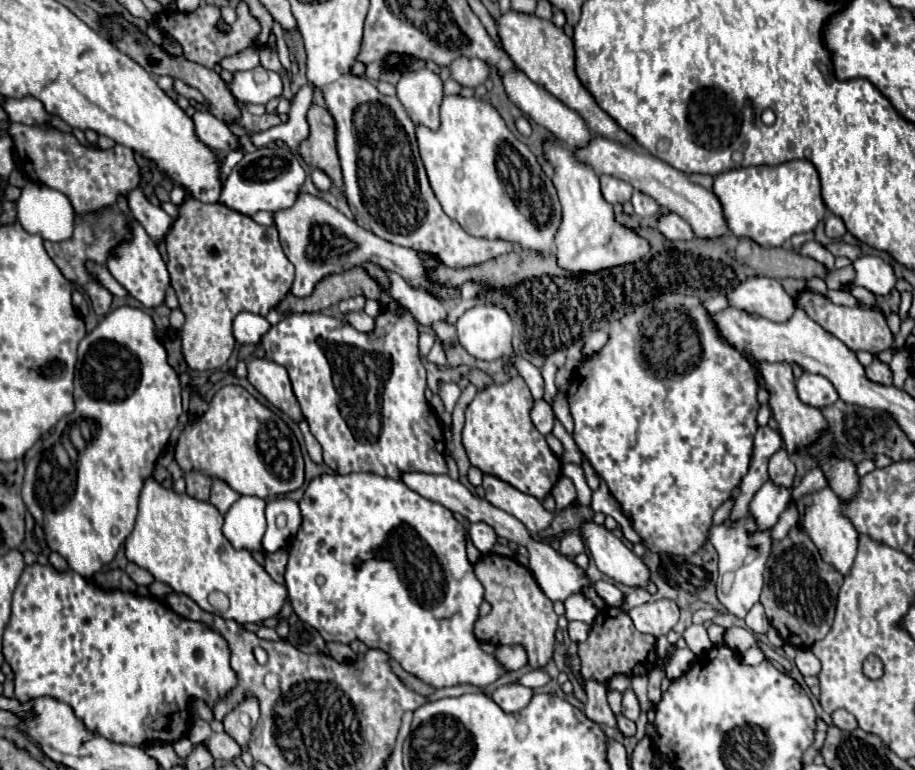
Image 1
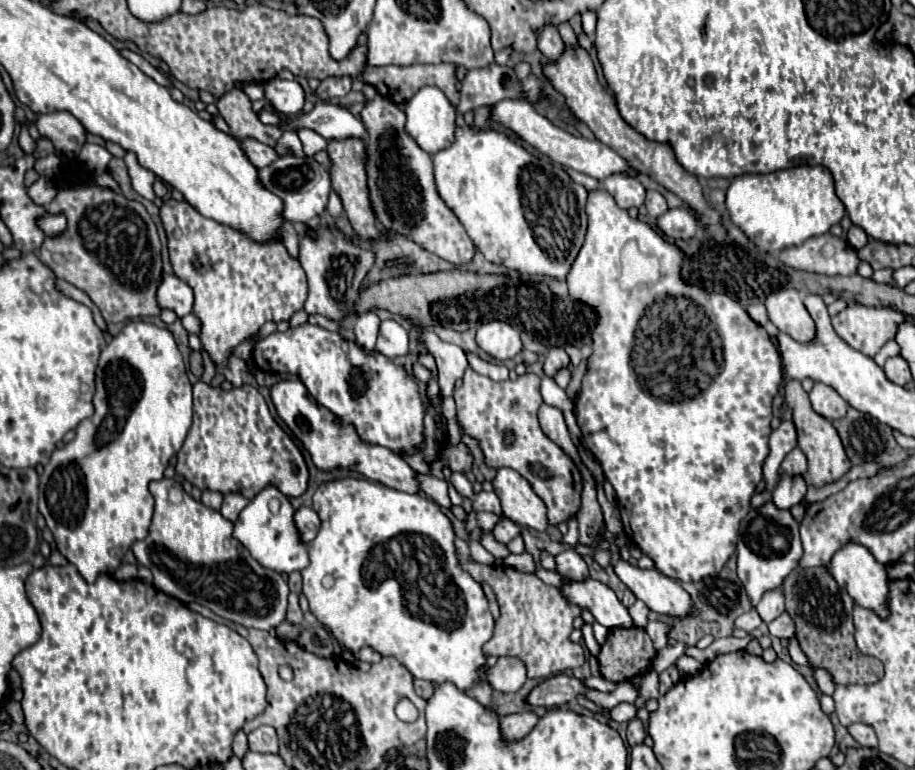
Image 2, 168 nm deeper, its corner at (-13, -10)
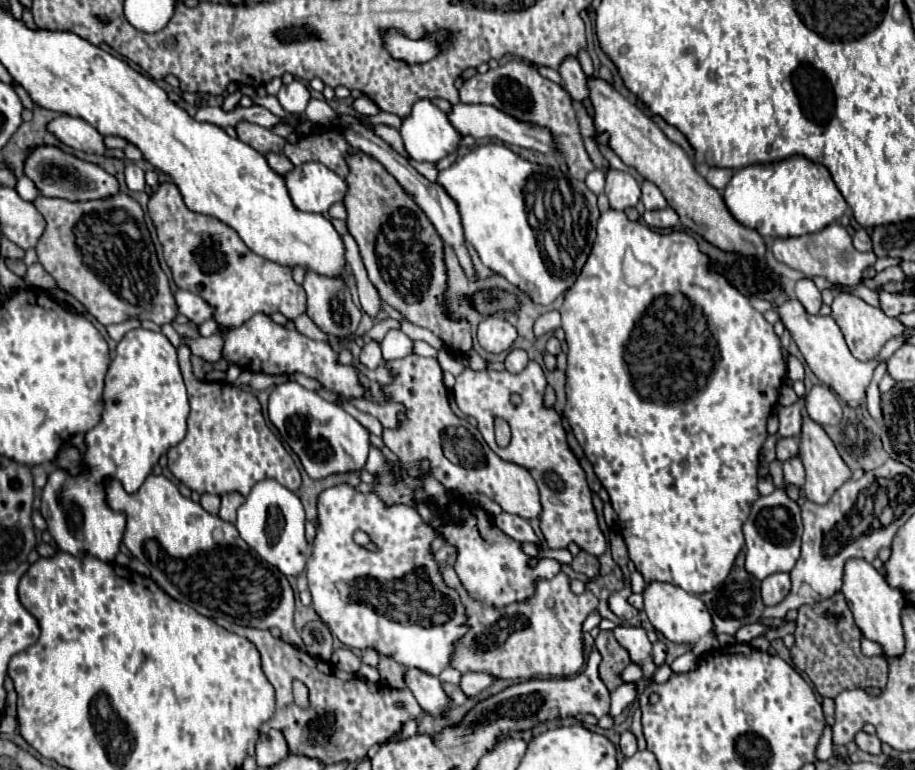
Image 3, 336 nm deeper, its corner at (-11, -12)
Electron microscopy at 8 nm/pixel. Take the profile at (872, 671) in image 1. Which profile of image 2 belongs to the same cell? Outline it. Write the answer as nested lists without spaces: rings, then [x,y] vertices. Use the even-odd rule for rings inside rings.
[[[826,566],[794,568],[782,582],[782,594],[786,600],[786,612],[796,624],[796,638],[802,652],[808,656],[810,666],[822,666],[832,672],[836,684],[872,684],[884,674],[880,660],[862,656],[854,646],[852,608],[854,600],[840,588]]]

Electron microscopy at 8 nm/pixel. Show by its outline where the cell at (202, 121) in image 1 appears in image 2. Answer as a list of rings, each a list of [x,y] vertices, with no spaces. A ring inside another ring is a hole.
[[[242,138],[238,140],[240,142],[240,148],[244,150],[246,158],[256,166],[256,168],[262,168],[262,166],[268,166],[270,162],[274,162],[278,158],[276,150],[254,140],[254,138]]]

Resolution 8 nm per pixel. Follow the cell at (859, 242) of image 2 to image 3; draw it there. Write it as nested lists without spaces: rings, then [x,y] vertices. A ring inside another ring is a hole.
[[[860,228],[854,234],[854,248],[860,250],[860,252],[870,252],[872,250],[872,238],[868,236],[868,232],[864,228]]]

